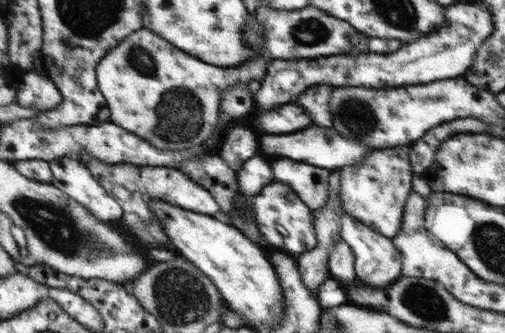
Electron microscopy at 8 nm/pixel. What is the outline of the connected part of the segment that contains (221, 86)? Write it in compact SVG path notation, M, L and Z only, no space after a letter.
M146 28L134 32L122 41L120 46L109 51L97 73L102 92L109 99L114 123L128 130L132 128L138 136L162 150L188 150L204 145L216 133L226 90L232 89L234 84L248 84L248 80L256 79L262 82L268 72L268 62L254 57L236 67L226 68L206 62L205 59L200 60L196 56L188 54L173 42Z

